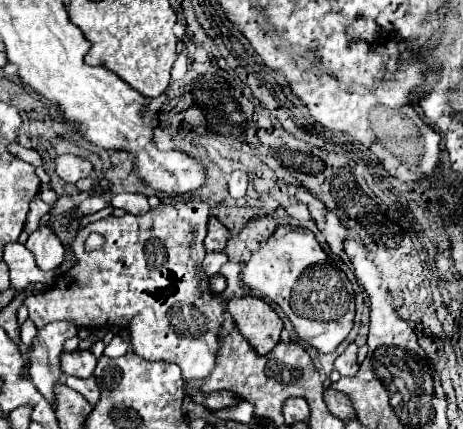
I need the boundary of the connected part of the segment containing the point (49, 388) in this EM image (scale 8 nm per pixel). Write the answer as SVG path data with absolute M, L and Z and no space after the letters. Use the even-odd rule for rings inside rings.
M70 322L48 324L34 338L32 350L26 354L30 358L30 380L38 392L54 406L56 384L60 382L60 354L64 340L72 338L78 332Z

